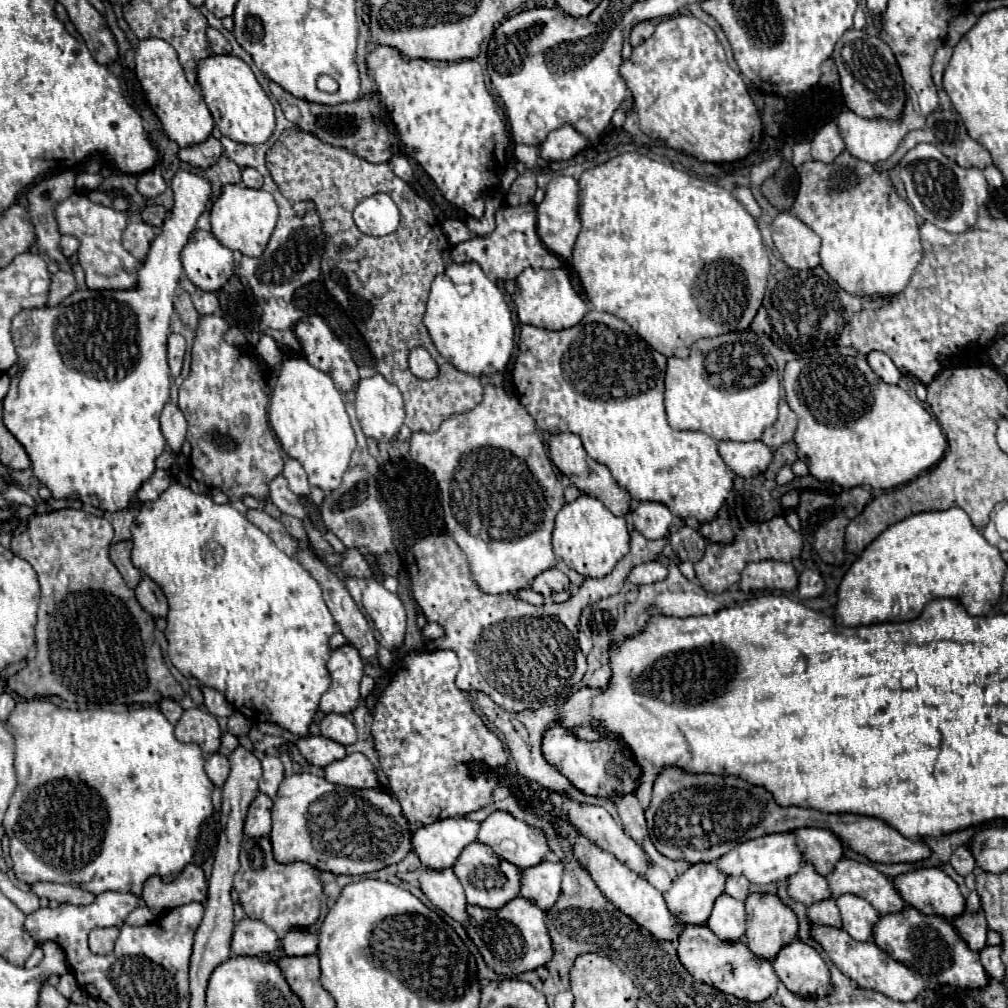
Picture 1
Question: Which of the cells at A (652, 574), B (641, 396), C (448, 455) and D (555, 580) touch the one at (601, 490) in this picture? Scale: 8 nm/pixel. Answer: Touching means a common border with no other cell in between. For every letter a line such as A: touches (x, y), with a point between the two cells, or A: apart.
A: apart
B: touches (597, 461)
C: touches (550, 460)
D: apart

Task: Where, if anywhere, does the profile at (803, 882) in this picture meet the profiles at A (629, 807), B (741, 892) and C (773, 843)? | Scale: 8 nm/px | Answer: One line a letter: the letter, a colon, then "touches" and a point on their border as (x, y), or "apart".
A: apart
B: apart
C: touches (796, 872)

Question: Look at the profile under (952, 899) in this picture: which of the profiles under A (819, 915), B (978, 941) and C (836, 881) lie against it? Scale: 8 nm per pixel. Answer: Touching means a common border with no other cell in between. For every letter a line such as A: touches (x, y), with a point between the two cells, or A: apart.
A: apart
B: touches (964, 907)
C: touches (897, 891)

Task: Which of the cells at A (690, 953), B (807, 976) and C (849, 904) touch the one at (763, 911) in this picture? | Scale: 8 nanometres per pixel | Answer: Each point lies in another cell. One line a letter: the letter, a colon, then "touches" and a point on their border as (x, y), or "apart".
A: touches (754, 954)
B: touches (783, 947)
C: apart

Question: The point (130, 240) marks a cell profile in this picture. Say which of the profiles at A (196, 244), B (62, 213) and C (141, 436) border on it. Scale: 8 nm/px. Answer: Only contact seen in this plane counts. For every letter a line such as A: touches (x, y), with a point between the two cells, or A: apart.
A: apart
B: touches (124, 246)
C: touches (149, 247)

